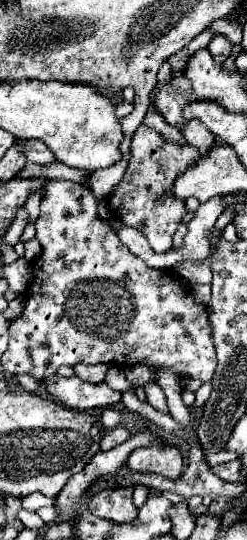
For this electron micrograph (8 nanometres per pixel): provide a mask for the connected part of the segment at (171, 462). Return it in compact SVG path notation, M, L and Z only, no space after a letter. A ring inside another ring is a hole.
M175 446L171 448L139 448L127 460L127 470L131 472L153 472L169 480L177 480L183 472L183 460Z

